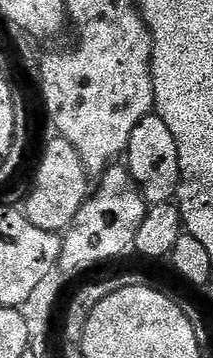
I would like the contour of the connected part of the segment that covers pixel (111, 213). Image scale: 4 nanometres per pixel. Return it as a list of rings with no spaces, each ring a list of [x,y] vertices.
[[[123,164],[107,167],[98,182],[99,187],[96,190],[94,187],[93,193],[83,203],[81,212],[77,212],[62,235],[63,247],[58,273],[83,274],[102,262],[111,262],[114,258],[121,257],[135,245],[137,228],[141,228],[141,220],[145,220],[149,209],[149,203],[144,200],[138,184]]]

